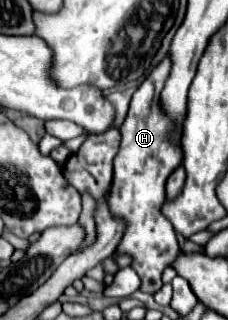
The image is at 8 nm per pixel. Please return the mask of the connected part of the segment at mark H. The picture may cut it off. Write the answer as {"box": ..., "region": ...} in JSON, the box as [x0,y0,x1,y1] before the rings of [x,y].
{"box":[108,55,182,293],"region":[[[166,55],[152,71],[150,75],[144,79],[144,83],[136,89],[132,101],[130,101],[130,111],[126,115],[126,121],[120,127],[122,133],[122,143],[120,143],[120,151],[114,159],[114,181],[112,181],[112,199],[108,199],[112,211],[116,211],[116,215],[126,219],[126,231],[124,237],[120,241],[118,253],[130,253],[134,257],[132,267],[134,271],[140,275],[142,279],[142,291],[146,293],[156,293],[162,287],[162,271],[172,265],[178,255],[180,255],[180,245],[178,245],[178,237],[176,231],[172,227],[172,223],[168,223],[168,219],[164,219],[160,215],[160,207],[166,199],[166,179],[168,175],[182,163],[182,151],[180,145],[172,141],[172,135],[178,133],[178,125],[174,125],[174,121],[166,115],[166,111],[162,109],[162,101],[160,101],[160,93],[164,89],[164,83],[170,75],[172,69],[172,59],[170,55]]]}

